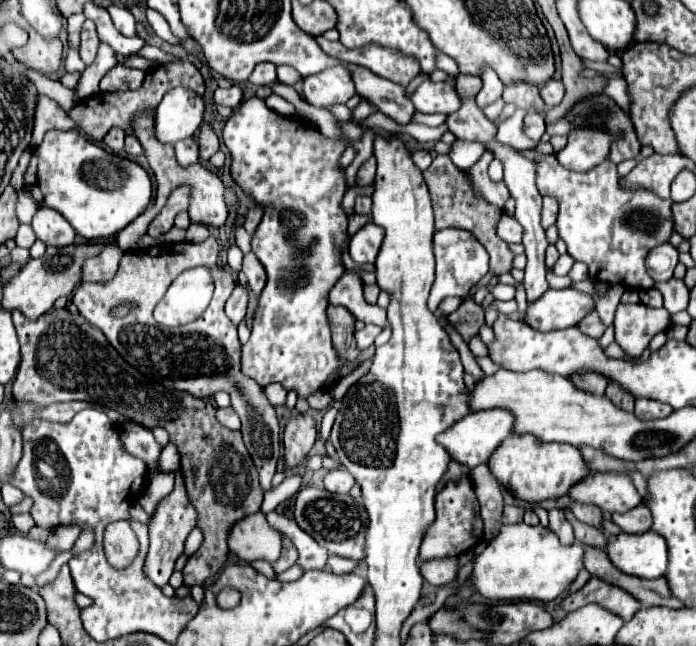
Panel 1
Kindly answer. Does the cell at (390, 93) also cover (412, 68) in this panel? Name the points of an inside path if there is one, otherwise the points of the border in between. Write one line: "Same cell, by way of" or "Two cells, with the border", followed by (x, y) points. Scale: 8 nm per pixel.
Two cells, with the border (345, 64), (363, 66), (363, 69), (371, 70), (371, 73), (377, 74), (380, 78), (385, 78), (390, 80), (390, 82), (406, 87)

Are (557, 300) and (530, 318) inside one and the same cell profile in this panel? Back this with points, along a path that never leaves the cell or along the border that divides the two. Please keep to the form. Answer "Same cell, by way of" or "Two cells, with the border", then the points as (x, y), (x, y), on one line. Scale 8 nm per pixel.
Same cell, by way of (542, 310)

